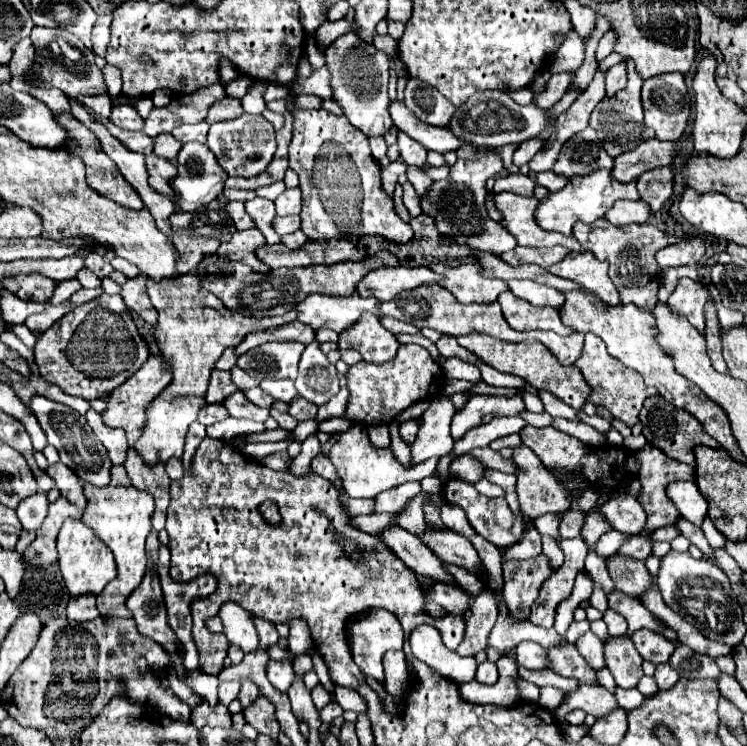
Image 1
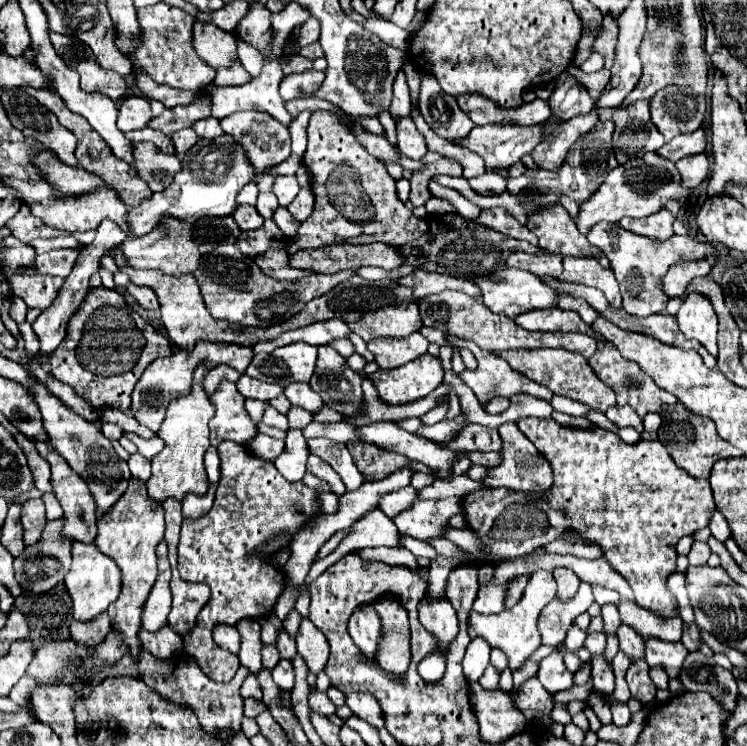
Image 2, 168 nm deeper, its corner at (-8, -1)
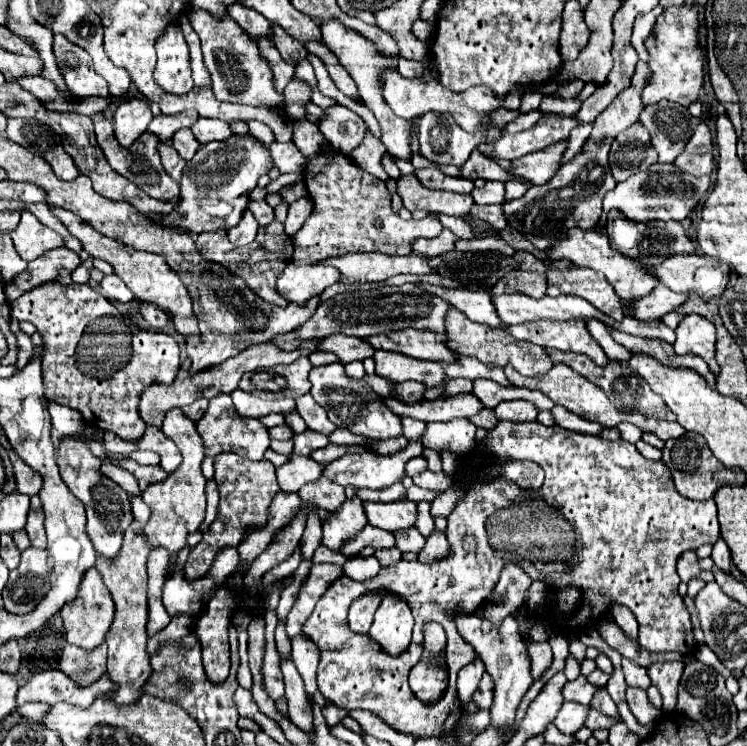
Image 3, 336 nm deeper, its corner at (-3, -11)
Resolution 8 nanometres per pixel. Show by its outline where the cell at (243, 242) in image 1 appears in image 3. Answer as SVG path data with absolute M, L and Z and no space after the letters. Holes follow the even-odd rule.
M289 262L277 280L277 288L279 296L303 304L335 282L339 282L339 272L331 266L295 266Z

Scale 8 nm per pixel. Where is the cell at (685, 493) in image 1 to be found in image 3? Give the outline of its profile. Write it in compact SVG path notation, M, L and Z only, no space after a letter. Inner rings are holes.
M719 538L715 544L713 544L713 554L711 554L715 566L719 566L721 570L729 572L729 564L731 564L731 554L729 554L729 546L725 544L723 538Z

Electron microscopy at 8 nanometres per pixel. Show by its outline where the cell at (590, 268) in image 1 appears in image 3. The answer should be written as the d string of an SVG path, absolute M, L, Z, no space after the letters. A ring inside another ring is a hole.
M577 264L557 270L547 270L547 296L559 296L559 294L575 294L591 302L595 308L599 308L603 314L615 318L617 322L623 320L623 308L619 296L615 296L615 290L611 284L607 284L605 276L591 270L591 268L579 268Z

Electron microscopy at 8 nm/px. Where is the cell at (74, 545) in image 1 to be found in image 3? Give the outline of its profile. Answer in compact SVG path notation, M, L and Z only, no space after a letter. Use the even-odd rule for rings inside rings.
M89 568L83 576L83 584L79 584L79 596L71 600L71 604L65 604L61 608L61 618L65 624L65 638L69 644L75 644L85 650L93 650L105 640L105 632L111 626L113 620L113 600L111 594L107 592L107 586L103 584L103 578L95 568Z

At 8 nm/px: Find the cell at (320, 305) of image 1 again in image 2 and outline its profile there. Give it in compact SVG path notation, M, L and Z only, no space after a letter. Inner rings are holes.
M402 302L400 306L386 306L384 310L376 310L376 314L364 314L360 322L356 322L356 334L364 340L376 338L406 338L414 332L422 330L420 310L416 304Z

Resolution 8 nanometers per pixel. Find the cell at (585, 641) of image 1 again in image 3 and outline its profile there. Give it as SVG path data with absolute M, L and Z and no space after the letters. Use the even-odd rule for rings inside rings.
M599 688L599 692L595 692L595 696L591 700L591 708L603 712L605 716L613 716L613 718L619 716L619 712L615 708L615 702L611 700L611 696L607 696L607 690L605 688Z

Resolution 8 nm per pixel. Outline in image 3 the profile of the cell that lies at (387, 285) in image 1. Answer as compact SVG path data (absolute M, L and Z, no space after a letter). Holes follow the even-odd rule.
M423 284L423 290L429 294L439 296L441 300L449 302L451 306L459 308L469 320L487 324L491 328L501 328L503 324L499 322L499 316L493 308L491 294L483 288L443 288L443 286L431 286Z

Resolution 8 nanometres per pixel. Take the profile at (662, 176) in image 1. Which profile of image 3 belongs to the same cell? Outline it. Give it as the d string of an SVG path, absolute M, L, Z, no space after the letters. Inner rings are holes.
M683 152L681 156L675 158L675 168L681 172L687 172L691 176L709 176L713 170L713 154L687 154Z

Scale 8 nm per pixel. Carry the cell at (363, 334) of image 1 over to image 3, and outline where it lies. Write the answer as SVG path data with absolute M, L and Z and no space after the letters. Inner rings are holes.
M377 350L373 360L375 360L375 374L393 382L417 380L423 382L427 388L433 388L445 378L443 368L439 364L431 360L415 360L399 352Z

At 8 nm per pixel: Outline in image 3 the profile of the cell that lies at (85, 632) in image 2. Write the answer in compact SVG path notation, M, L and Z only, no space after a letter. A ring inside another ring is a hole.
M67 644L61 654L59 670L63 670L75 684L87 686L101 678L107 668L107 644L99 644L91 652L83 652L83 648L75 648Z

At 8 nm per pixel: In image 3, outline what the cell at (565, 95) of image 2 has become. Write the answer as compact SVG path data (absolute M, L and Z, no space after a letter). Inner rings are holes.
M543 116L533 128L513 136L503 134L493 144L479 144L477 150L491 160L517 160L535 150L543 150L559 140L567 140L569 132L579 124L575 116Z

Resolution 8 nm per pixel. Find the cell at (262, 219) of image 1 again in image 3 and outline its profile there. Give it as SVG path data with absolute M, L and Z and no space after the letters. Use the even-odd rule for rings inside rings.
M265 200L249 202L249 210L253 212L253 216L259 222L259 226L267 226L267 224L271 224L275 220L275 212L273 212L273 208Z

